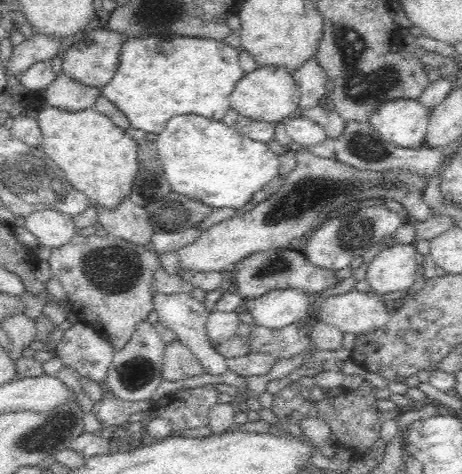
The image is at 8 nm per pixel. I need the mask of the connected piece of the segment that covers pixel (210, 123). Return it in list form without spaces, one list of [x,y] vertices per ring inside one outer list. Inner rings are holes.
[[[199,114],[172,117],[155,143],[157,160],[170,190],[203,202],[212,209],[242,208],[265,184],[280,176],[278,155],[266,144],[238,133],[223,121]]]

